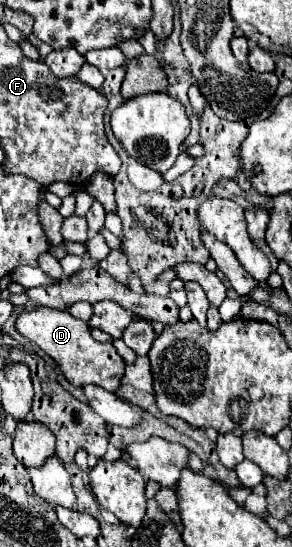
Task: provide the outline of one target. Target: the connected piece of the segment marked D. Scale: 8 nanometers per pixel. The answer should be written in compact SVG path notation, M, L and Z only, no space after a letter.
M34 308L26 310L18 316L16 328L22 336L26 336L30 342L38 344L62 370L66 380L76 386L84 388L86 384L102 386L108 392L116 392L120 388L120 380L124 376L124 360L118 356L116 348L106 342L96 342L90 336L88 324L84 320L74 318L66 310L54 310L54 308Z

